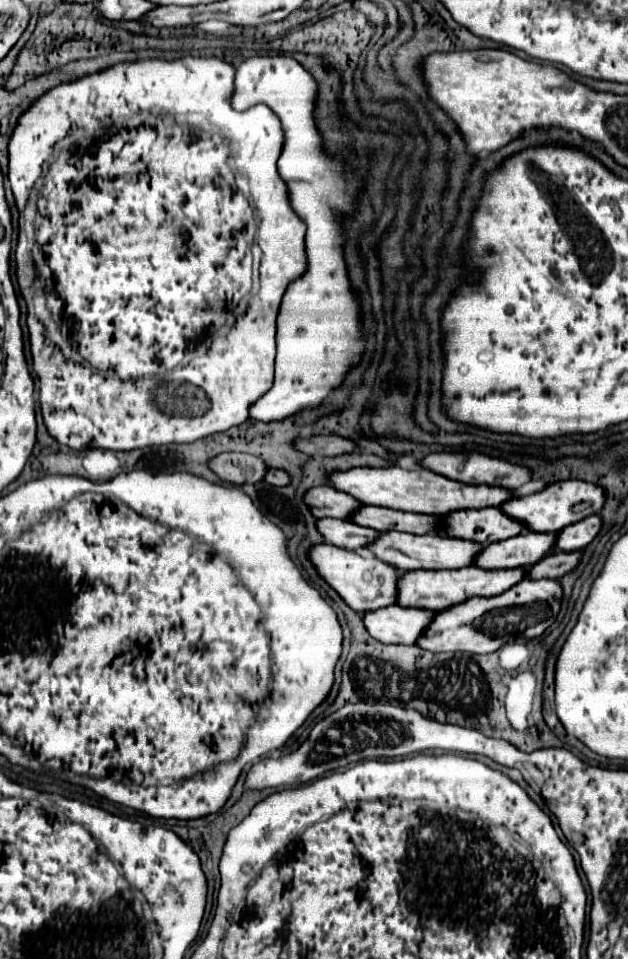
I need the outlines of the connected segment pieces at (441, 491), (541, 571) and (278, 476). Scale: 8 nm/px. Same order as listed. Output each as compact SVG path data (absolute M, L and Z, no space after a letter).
M399 466L391 468L351 468L351 470L335 470L327 476L329 484L335 490L351 494L361 504L371 506L385 506L403 512L415 514L433 514L443 516L453 510L463 508L483 508L483 506L499 506L509 498L509 492L503 488L489 488L489 486L467 486L445 476L439 476L431 470L403 470Z
M551 552L543 556L535 566L529 566L525 570L525 578L529 580L541 580L541 578L561 578L567 572L571 572L581 558L581 552Z
M267 468L265 472L265 482L271 484L271 486L287 486L289 484L289 476L281 470L273 470L273 468Z

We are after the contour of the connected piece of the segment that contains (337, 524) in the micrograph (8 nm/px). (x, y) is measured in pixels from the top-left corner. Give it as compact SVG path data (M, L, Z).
M337 518L317 520L317 530L325 542L347 550L363 548L377 536L377 532L371 528L363 528L349 520L337 520Z

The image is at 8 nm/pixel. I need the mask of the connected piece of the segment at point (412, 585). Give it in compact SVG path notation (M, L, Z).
M475 566L459 570L411 570L397 578L397 604L431 612L445 610L473 596L495 596L523 580L523 570L479 570Z

